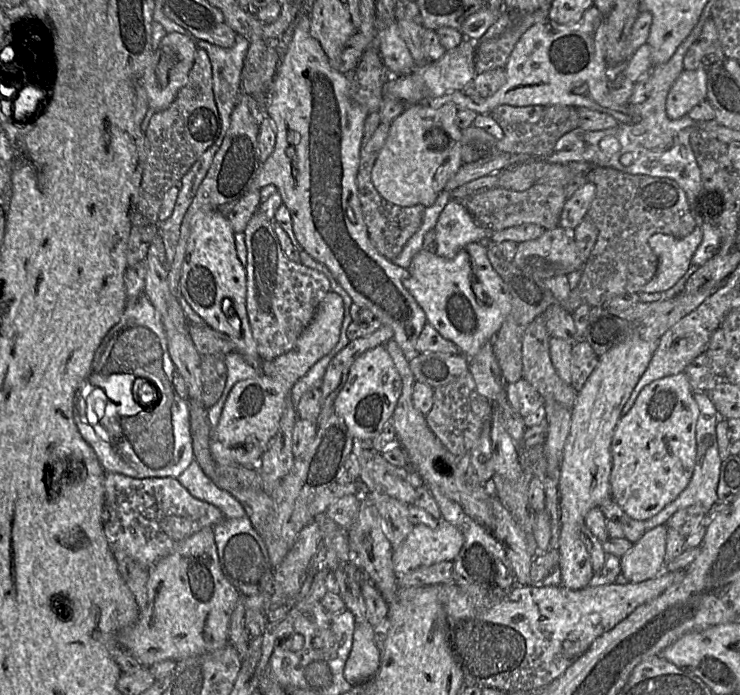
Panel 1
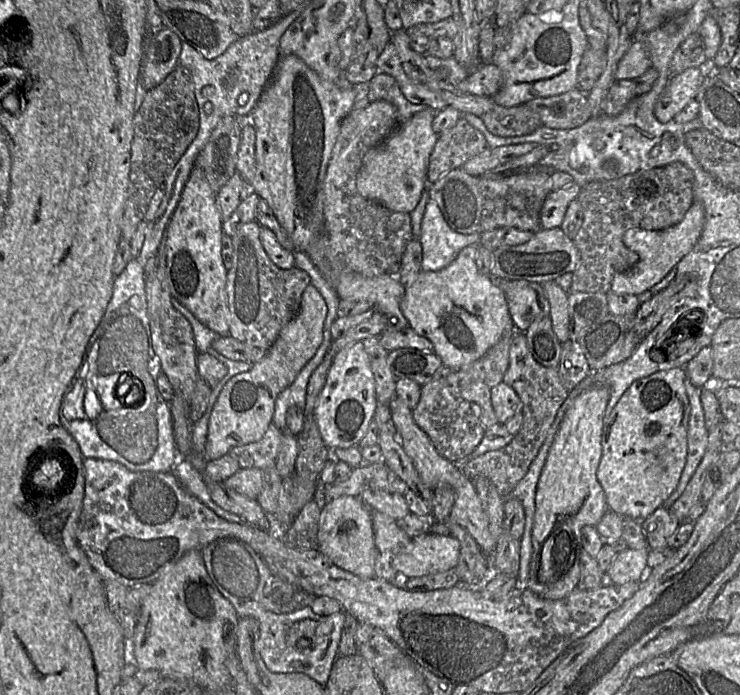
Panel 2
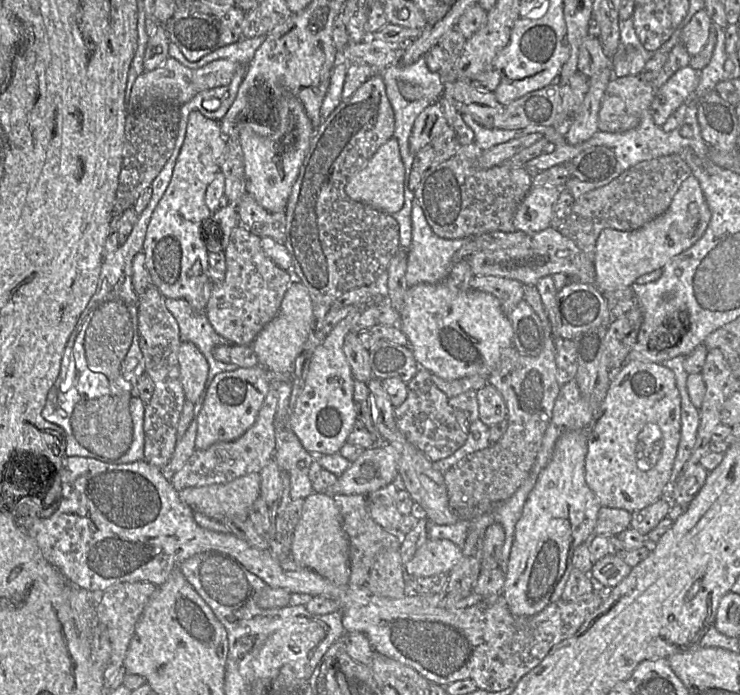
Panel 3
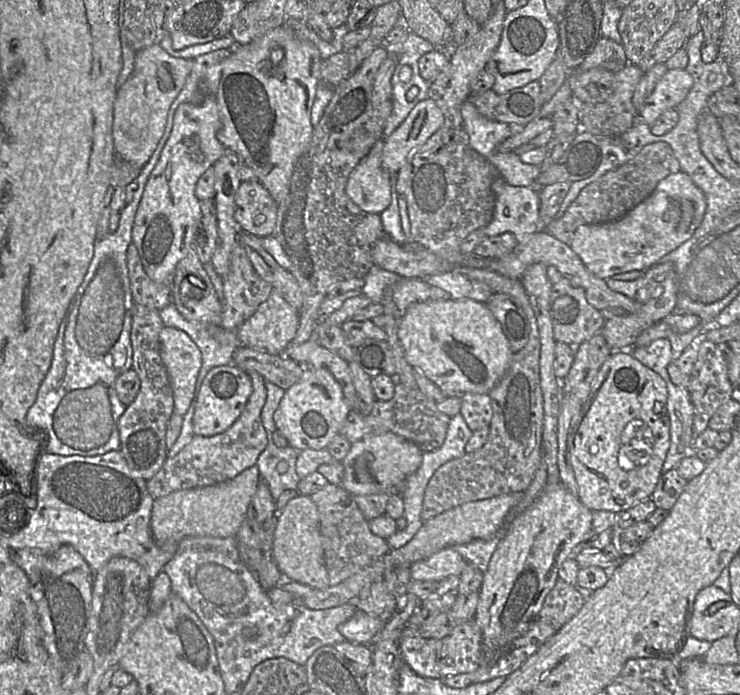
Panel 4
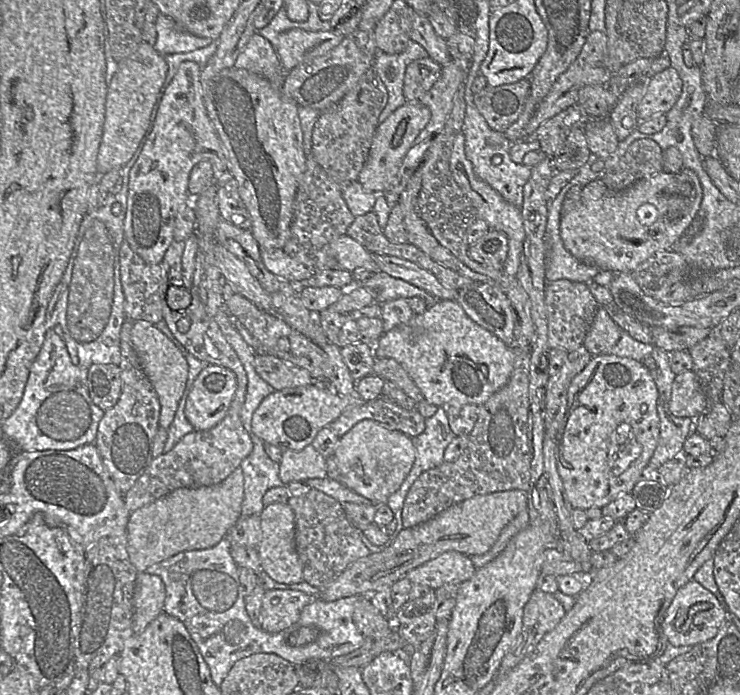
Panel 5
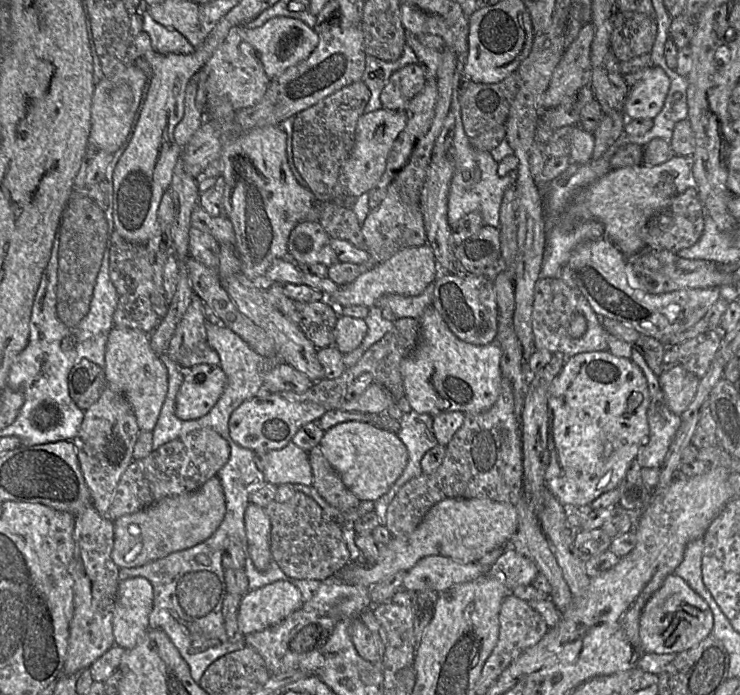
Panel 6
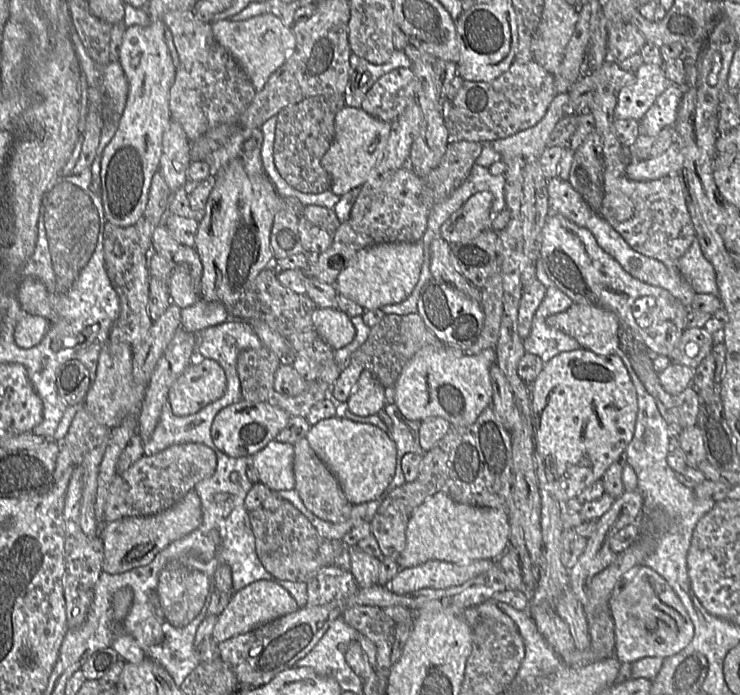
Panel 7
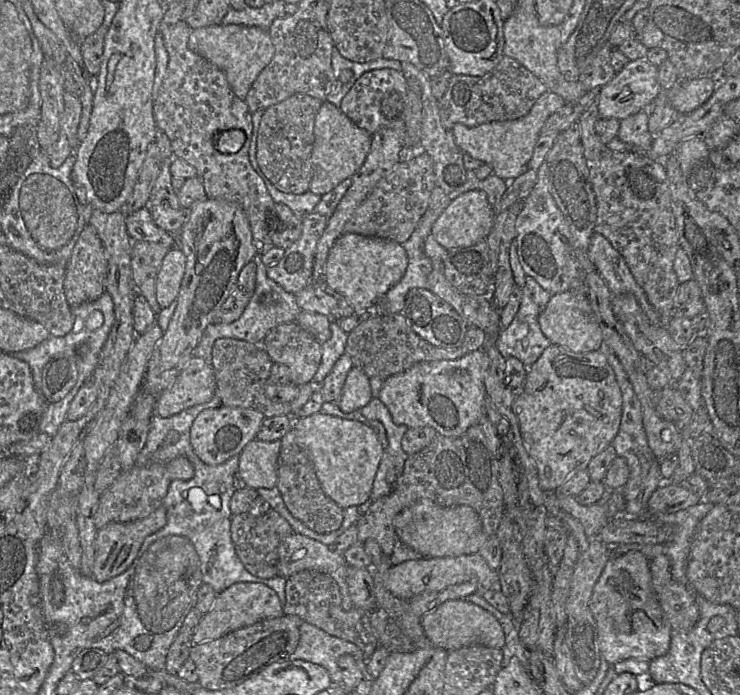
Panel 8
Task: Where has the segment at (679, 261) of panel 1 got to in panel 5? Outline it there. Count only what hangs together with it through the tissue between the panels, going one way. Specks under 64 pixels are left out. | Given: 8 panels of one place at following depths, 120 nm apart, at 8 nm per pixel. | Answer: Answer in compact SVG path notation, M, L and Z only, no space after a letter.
M684 167L679 172L661 171L611 197L591 200L582 197L579 206L561 217L562 242L573 256L600 271L632 273L654 253L672 249L698 216L702 198L703 188L693 170Z

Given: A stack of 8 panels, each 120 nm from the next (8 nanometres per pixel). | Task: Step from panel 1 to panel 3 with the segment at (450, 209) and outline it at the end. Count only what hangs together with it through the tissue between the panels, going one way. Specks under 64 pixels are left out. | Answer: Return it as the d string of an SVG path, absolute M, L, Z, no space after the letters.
M418 204L413 205L412 219L412 242L408 249L408 266L405 275L408 287L418 284L438 284L450 274L455 253L476 236L459 239L445 239L434 233L426 221L425 215Z

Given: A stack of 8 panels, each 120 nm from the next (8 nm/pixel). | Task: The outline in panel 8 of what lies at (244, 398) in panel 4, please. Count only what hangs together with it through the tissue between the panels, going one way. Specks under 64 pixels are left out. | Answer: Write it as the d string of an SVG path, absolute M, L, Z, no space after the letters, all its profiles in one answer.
M192 356L157 400L154 414L163 418L171 417L208 402L215 394L216 380L212 365L203 358Z

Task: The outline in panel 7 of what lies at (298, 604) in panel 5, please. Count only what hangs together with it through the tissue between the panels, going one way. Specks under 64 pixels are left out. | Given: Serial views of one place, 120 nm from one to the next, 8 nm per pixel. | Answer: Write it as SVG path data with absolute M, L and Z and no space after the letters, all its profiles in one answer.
M256 581L233 593L226 608L218 615L212 636L216 642L220 643L298 609L299 607L290 593L275 581Z

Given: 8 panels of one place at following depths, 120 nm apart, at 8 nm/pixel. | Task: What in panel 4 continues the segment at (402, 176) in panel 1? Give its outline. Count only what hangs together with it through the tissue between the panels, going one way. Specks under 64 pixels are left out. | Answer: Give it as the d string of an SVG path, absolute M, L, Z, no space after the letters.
M379 140L349 176L345 191L362 210L381 214L392 201L391 175L382 167L384 141Z

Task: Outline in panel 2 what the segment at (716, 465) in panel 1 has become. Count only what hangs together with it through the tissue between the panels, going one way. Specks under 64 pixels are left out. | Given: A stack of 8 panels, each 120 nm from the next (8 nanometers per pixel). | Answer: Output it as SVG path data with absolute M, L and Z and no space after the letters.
M688 377L686 379L686 389L688 390L687 396L689 396L690 405L687 427L687 458L676 489L662 505L667 509L670 509L671 505L685 490L689 480L701 462L708 444L709 431L706 428L704 410L700 399L700 389L695 387Z

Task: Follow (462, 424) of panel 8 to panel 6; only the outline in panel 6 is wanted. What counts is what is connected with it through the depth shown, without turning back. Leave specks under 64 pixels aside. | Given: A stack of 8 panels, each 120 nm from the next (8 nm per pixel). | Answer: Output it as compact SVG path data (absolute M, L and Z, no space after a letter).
M430 305L419 319L417 347L400 364L405 398L412 411L419 414L484 412L496 402L500 393L503 379L500 360L501 348L497 343L476 345L460 340Z

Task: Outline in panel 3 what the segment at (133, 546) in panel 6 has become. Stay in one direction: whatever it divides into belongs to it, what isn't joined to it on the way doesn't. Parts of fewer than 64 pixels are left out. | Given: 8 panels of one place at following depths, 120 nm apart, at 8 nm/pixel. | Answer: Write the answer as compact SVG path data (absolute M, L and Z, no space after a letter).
M250 473L224 484L190 487L178 492L194 512L217 520L247 518L260 496L260 473Z

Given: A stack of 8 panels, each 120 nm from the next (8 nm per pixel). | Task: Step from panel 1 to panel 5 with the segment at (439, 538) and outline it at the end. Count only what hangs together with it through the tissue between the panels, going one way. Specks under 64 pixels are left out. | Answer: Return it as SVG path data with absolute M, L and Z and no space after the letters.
M446 551L410 570L406 578L414 584L436 589L444 584L462 583L476 571L470 558L458 551Z

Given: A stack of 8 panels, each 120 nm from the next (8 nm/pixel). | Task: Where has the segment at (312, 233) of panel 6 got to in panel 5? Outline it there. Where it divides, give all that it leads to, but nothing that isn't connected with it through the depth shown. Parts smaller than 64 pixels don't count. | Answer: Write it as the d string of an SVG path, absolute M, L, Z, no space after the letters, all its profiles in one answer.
M347 235L338 237L322 250L336 257L339 270L353 272L355 270L364 269L372 273L379 272L373 254L365 249L359 242Z

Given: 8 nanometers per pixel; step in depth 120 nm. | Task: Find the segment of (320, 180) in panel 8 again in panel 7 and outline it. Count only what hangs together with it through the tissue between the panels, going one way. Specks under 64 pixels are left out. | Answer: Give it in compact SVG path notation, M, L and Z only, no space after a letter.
M345 106L335 116L335 135L334 139L322 157L321 164L329 173L332 179L330 191L342 196L348 193L353 188L361 187L367 180L373 168L378 163L383 150L387 144L391 131L391 123L379 120L361 108Z

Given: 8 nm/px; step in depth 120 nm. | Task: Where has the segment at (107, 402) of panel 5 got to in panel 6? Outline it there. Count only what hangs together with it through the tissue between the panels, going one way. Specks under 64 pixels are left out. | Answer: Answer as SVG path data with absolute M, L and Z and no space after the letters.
M88 360L75 364L67 380L71 398L84 411L100 398L107 387L104 368Z

